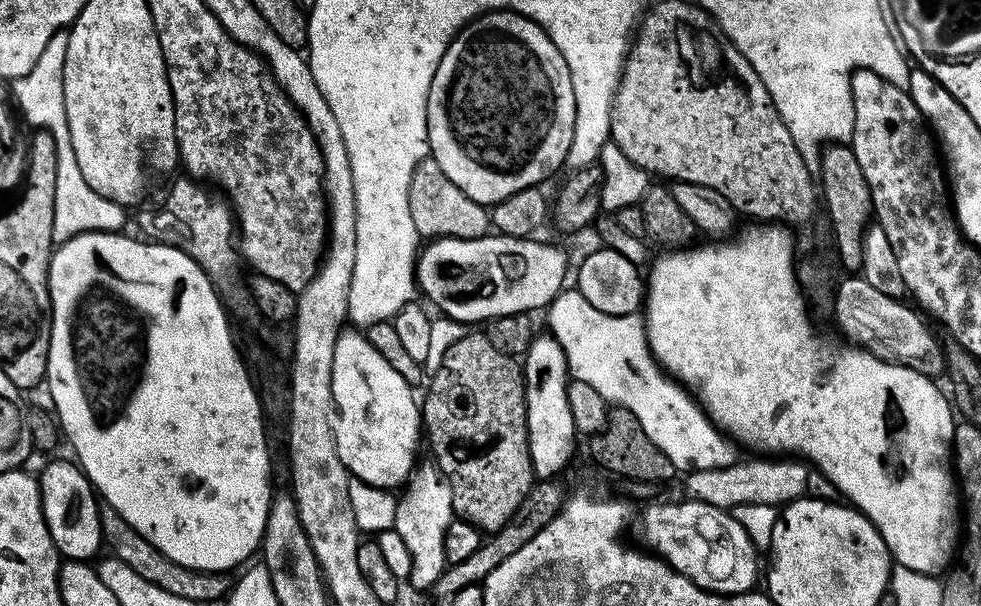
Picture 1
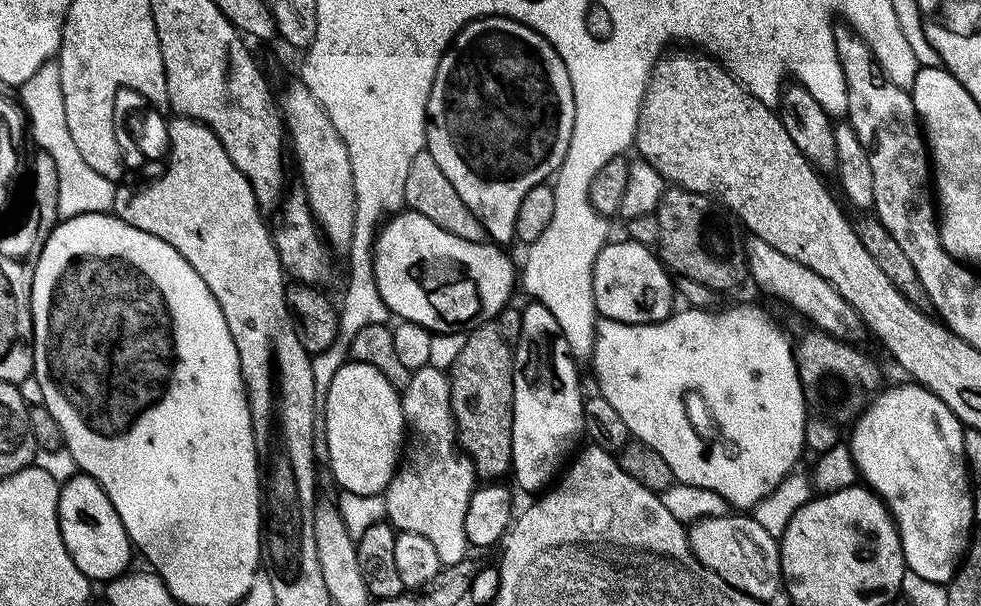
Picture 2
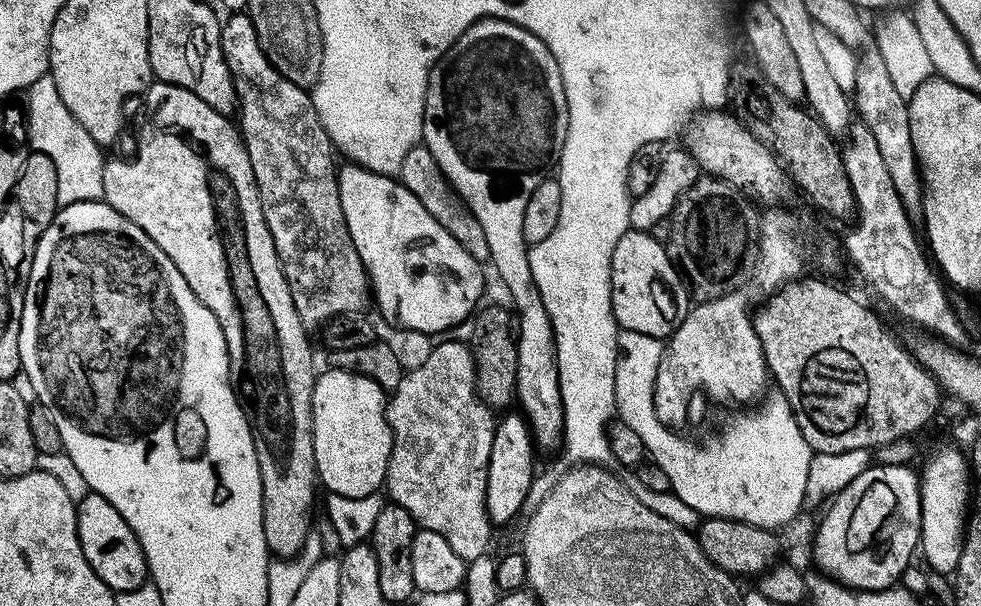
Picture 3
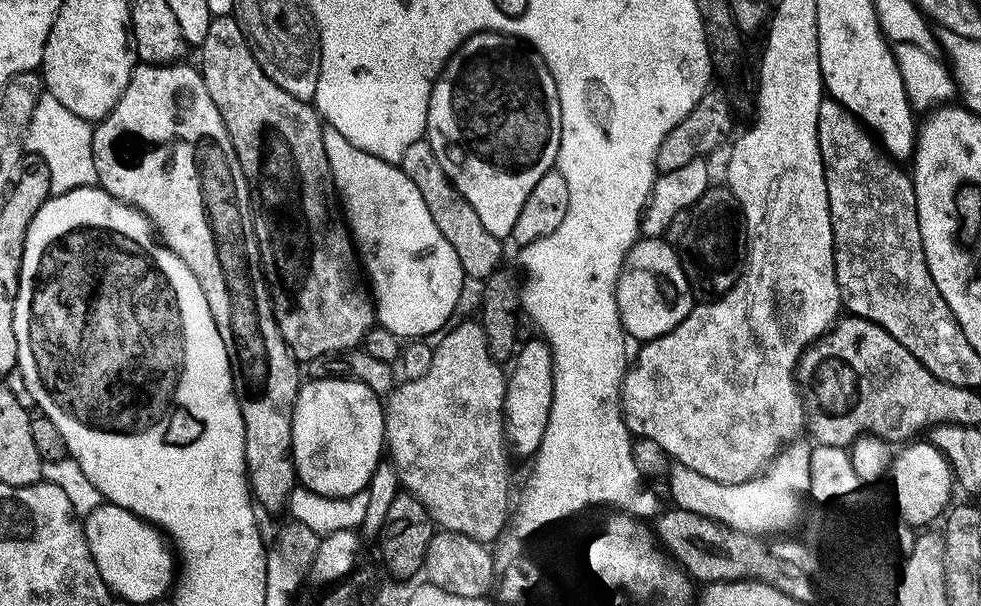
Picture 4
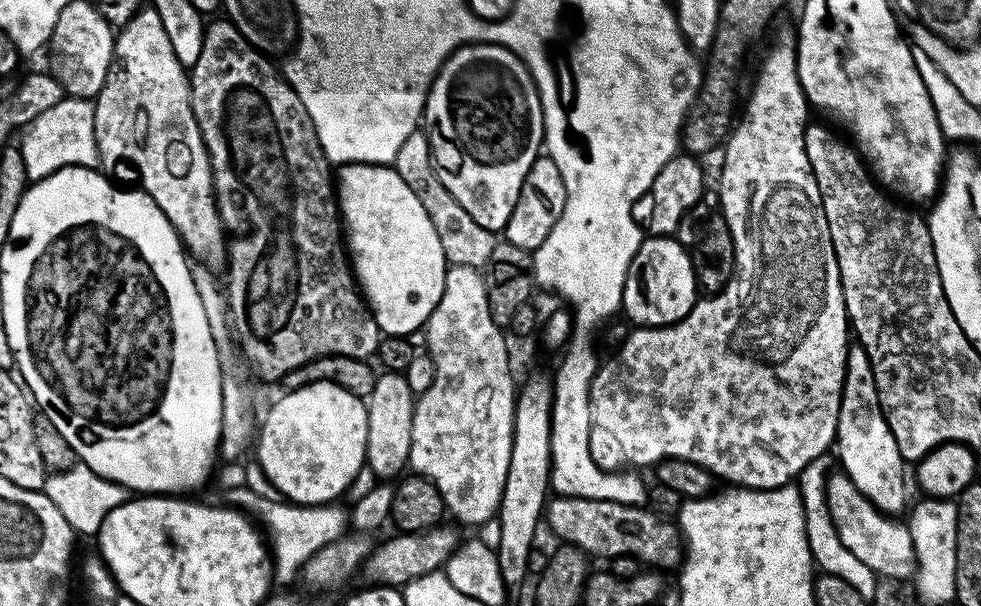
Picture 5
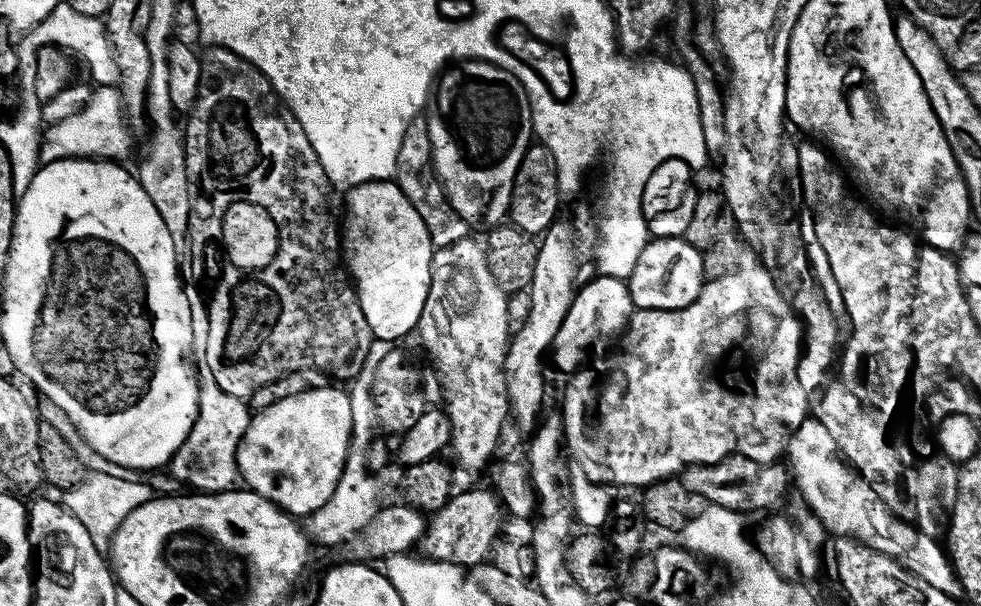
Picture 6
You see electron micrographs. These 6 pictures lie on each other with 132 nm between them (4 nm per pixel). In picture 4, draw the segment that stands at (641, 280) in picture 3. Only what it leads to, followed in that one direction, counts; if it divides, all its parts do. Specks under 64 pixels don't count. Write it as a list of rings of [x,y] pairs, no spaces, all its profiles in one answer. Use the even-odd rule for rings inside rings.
[[[640,238],[626,254],[620,277],[616,279],[616,305],[620,315],[620,327],[631,339],[647,342],[674,330],[687,318],[694,307],[694,293],[688,286],[688,279],[680,265],[680,254],[664,238]]]

